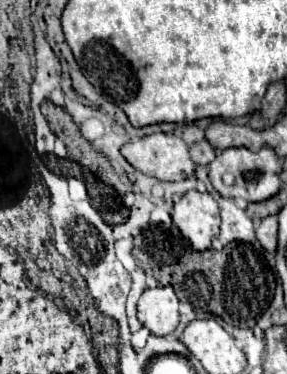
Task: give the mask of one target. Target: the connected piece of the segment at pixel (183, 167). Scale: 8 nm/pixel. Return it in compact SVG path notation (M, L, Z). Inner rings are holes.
M160 131L132 139L120 149L120 153L134 169L162 181L182 181L196 169L186 143L172 133Z

